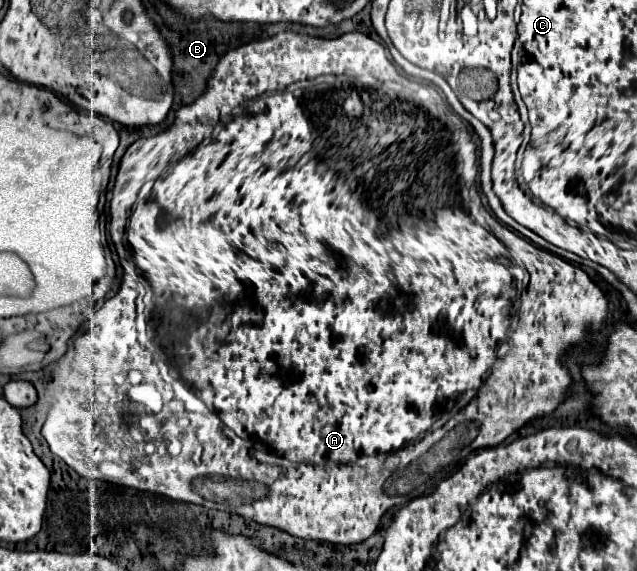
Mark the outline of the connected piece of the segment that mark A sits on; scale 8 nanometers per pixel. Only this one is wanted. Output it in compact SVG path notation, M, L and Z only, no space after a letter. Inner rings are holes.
M358 31L340 35L340 37L336 37L336 39L312 37L312 35L304 35L304 33L278 33L278 35L274 35L274 37L258 39L258 41L252 41L252 43L248 43L248 45L242 45L242 47L238 47L238 49L228 51L228 53L222 57L222 61L218 63L218 67L214 69L214 75L212 75L212 79L210 79L208 91L206 91L196 103L192 103L192 105L188 105L188 107L182 107L182 109L176 113L176 121L174 121L174 125L172 125L170 129L158 133L156 137L138 139L136 143L132 143L132 145L128 147L128 151L124 153L124 159L120 161L120 171L118 171L118 177L116 177L116 183L114 183L114 191L112 191L112 201L110 201L110 217L112 217L112 219L110 219L110 237L112 237L114 245L126 245L126 241L124 241L124 239L126 239L126 237L124 237L124 225L126 225L126 219L128 219L128 215L130 215L130 209L132 209L132 205L134 205L134 201L136 201L136 197L138 197L138 191L140 191L140 187L147 181L156 180L154 181L154 187L152 187L150 195L136 205L136 209L132 211L132 215L130 215L130 219L128 219L128 243L130 243L130 247L132 247L132 257L133 260L136 261L136 267L142 271L142 275L146 277L148 285L152 287L152 313L150 313L150 321L148 321L148 323L150 323L150 327L154 329L154 337L158 337L160 347L164 349L164 353L166 353L166 357L168 357L168 363L170 363L170 365L180 373L180 377L194 389L194 393L198 393L198 397L206 403L208 409L206 409L206 407L202 405L202 401L200 401L200 403L192 405L192 411L186 411L186 415L182 415L182 421L178 421L178 417L180 417L180 415L176 415L178 411L176 411L176 409L170 409L168 415L170 415L170 413L172 413L172 415L168 417L168 423L162 421L162 425L168 427L168 429L164 429L164 431L162 431L162 437L156 441L156 451L150 453L150 455L146 455L146 449L144 449L144 447L146 447L146 439L138 439L138 441L132 439L132 435L130 435L130 433L132 433L132 429L130 429L130 417L128 417L130 413L128 413L128 409L120 409L120 407L118 407L118 401L116 401L116 403L112 403L112 401L96 401L96 399L94 399L92 403L88 401L88 409L84 407L84 413L78 411L78 417L70 417L70 419L68 419L68 417L62 417L62 405L54 405L54 409L50 409L50 413L48 413L48 417L46 417L46 423L44 423L44 427L42 427L42 435L46 435L44 439L46 439L48 447L50 447L50 451L52 451L56 457L60 457L68 467L72 467L76 473L80 473L82 477L88 477L88 479L90 479L90 477L92 477L92 479L102 479L101 481L108 481L108 483L114 483L114 485L124 485L124 487L132 487L132 489L138 489L138 491L150 491L150 493L166 495L166 497L170 497L170 499L174 499L174 501L196 503L196 505L204 505L204 507L208 507L208 509L220 509L220 511L236 513L236 515L242 515L244 519L252 519L252 521L256 521L256 523L260 523L260 525L276 527L276 529L286 531L286 533L290 533L290 535L294 535L294 537L300 537L300 539L328 541L328 543L336 543L336 545L354 545L354 543L362 543L364 539L368 539L370 535L376 533L376 529L378 529L378 525L380 525L380 519L382 519L382 515L384 515L388 509L392 509L392 507L396 507L396 505L404 505L406 501L410 501L410 499L422 495L424 491L428 491L428 481L430 481L430 477L432 477L432 487L434 487L434 485L438 483L436 477L438 477L438 473L442 473L442 469L450 469L450 471L452 471L454 465L456 465L462 457L470 455L472 451L486 449L486 447L496 447L496 445L500 445L506 437L510 437L514 431L518 431L522 425L526 425L530 419L552 413L552 411L558 407L558 403L564 399L564 395L566 395L566 391L568 391L568 385L570 385L570 381L572 381L570 375L568 375L568 371L560 365L562 355L564 355L566 349L570 349L570 345L574 345L574 343L586 347L586 343L584 343L584 339L582 339L582 337L584 337L582 329L584 329L584 327L596 327L596 329L602 327L602 321L604 321L604 317L606 317L606 313L608 313L608 303L606 303L606 297L602 295L602 291L590 281L590 277L586 275L586 272L582 271L580 267L574 267L572 263L568 263L568 261L558 257L558 255L552 255L550 251L540 249L540 247L532 245L530 241L526 241L524 237L512 233L512 231L510 231L508 227L504 227L494 215L488 213L488 211L484 211L483 206L481 206L480 209L474 209L474 211L480 211L480 213L468 211L464 203L464 199L466 199L464 195L465 193L471 194L471 188L474 187L475 179L478 175L478 165L476 165L477 147L472 141L467 123L456 113L452 115L452 110L448 99L446 99L446 93L444 93L438 85L434 85L434 83L430 83L430 81L426 81L426 79L418 79L418 77L406 75L406 71L404 71L402 67L395 65L389 60L385 48L382 47L378 41L374 41L374 39L370 39L368 35L358 33ZM302 79L314 79L314 81L304 83L304 85L290 85L290 83L296 83L296 81L302 81ZM252 97L258 101L258 107L256 107L258 111L254 111L254 109L250 107L250 101L248 101L248 99L252 99ZM396 100L409 102L406 103L406 105L410 105L410 107L402 107L400 113L394 115L394 101ZM210 103L240 103L242 109L234 109L234 113L230 113L230 121L222 121L222 125L218 125L218 113L214 113L214 109L210 109ZM176 155L178 155L178 157L184 155L184 157L182 157L180 161L176 161L174 165L170 165ZM482 226L490 229L506 247L504 247L488 229L484 229ZM514 263L530 273L530 283L528 283L527 288L520 294L520 307L516 315L514 315L514 303L516 303L518 293L516 293L516 279L514 279L514 271L516 271L516 269L514 269L514 267L516 267ZM512 315L514 315L514 325L512 325L512 331L510 331L508 353L498 359L498 365L494 365L494 369L490 371L490 375L482 381L482 375L484 375L484 373L492 367L492 363L496 361L498 343L506 339L506 331L508 331L508 327L510 327ZM476 389L478 389L476 397L474 397L472 401L468 401L468 405L466 405L460 413L454 413L452 419L450 419L448 423L444 423L440 429L430 431L430 433L426 431L426 429L430 429L430 425L438 425L436 421L442 417L442 413L444 413L446 409L450 409L450 405L452 405L454 401L458 401L458 397L462 397L462 395L468 393L468 391L476 391ZM534 389L538 389L538 393L542 393L542 397L530 397L530 393L534 393ZM460 423L476 423L478 433L476 433L476 437L474 437L470 443L466 443L466 445L460 447L460 453L458 453L454 459L452 459L452 455L450 455L450 457L448 457L448 463L446 463L446 465L442 463L442 469L440 469L440 463L434 463L434 459L440 459L440 455L438 455L438 457L432 455L432 449L430 449L430 447L432 447L436 441L440 443L440 439L442 439L446 433L450 433L452 429L456 429ZM242 437L246 437L246 441L252 439L254 449L266 449L268 453L278 455L278 457L292 457L292 463L294 463L296 467L284 469L284 467L272 467L272 465L268 465L268 463L260 463L260 461L256 459L254 451L246 445L246 441L244 441ZM396 471L406 473L406 475L410 477L410 481L396 481ZM216 475L224 475L224 477L218 477L218 483L220 483L220 485L216 485L216 479L214 479L212 489L204 489L204 491L194 491L194 489L192 489L192 483L194 483L198 477L216 477ZM246 483L262 485L262 487L266 489L264 495L258 495L256 499L246 499L246 497L252 495L250 491L242 491L242 487L244 487Z

